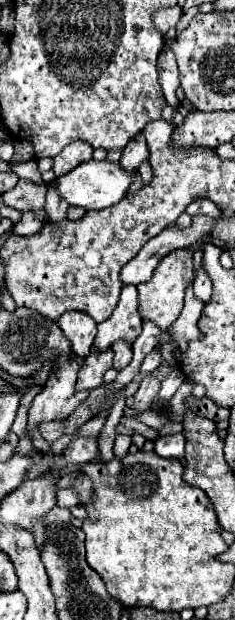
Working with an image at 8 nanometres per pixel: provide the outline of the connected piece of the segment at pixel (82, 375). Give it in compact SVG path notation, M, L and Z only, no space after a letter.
M93 347L91 355L85 357L83 367L79 369L79 379L77 379L77 391L81 389L91 389L91 387L101 387L103 385L103 373L113 367L113 351L99 351Z

